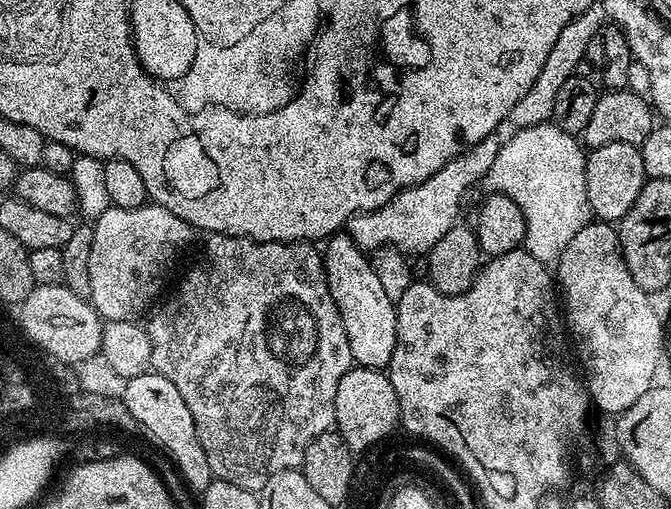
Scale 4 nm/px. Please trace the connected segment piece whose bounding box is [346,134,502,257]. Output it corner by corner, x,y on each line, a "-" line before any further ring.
493,134
482,138
482,142
464,149
464,153
454,157
433,176
416,184
412,188
404,188
396,193
396,197
386,202
381,208
372,212
359,211
351,216
346,225
346,234
365,253
372,254
381,248
395,248
409,257
423,257
458,223
456,215
460,212
460,203
464,200
468,188
472,188
483,181
484,176
494,166
494,158
498,158
502,140

